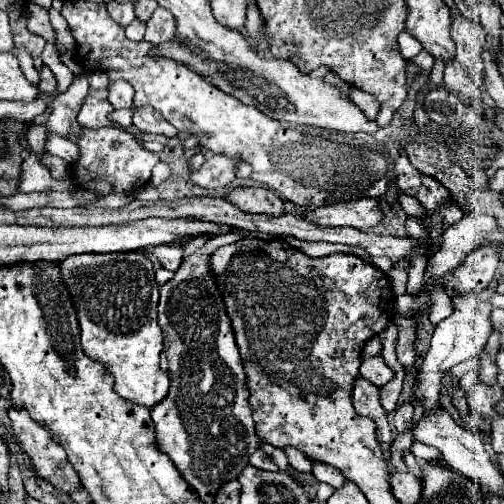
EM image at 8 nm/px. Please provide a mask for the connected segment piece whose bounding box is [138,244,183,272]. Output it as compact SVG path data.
M161 244L161 246L155 246L150 250L141 248L138 251L153 252L157 256L157 260L163 264L163 268L169 268L173 272L179 268L181 258L183 258L183 244Z

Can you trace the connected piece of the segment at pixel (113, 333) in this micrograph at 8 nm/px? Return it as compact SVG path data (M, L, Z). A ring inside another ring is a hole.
M75 254L61 262L61 276L69 286L73 304L77 308L83 352L109 368L109 372L115 376L115 392L123 396L123 400L135 402L145 408L153 408L153 404L159 404L169 392L169 376L159 366L159 354L163 350L163 332L157 324L159 284L155 282L155 270L147 254Z

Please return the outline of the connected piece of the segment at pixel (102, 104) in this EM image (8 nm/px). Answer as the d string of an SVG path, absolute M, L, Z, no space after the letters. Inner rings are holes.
M99 88L99 90L91 90L85 98L85 104L81 108L81 122L87 128L101 128L101 126L115 126L115 122L111 122L107 116L113 110L113 106L107 100L107 90Z

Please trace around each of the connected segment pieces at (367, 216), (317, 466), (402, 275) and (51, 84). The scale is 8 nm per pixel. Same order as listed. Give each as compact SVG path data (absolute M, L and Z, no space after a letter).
M363 198L317 208L309 212L305 220L319 226L351 226L357 230L369 230L383 220L383 212L379 200Z
M313 462L313 476L319 482L325 482L325 484L333 486L335 490L343 488L343 484L345 484L345 478L343 478L343 474L337 468L327 466L327 464L321 464L321 462Z
M391 268L389 278L391 278L391 286L393 286L395 296L405 294L405 290L407 290L407 272L399 270L399 268Z
M43 66L43 68L41 68L39 76L41 76L41 82L39 82L39 90L43 90L43 92L55 92L55 90L57 90L57 82L55 82L55 76L53 76L53 72L51 72L47 66Z

